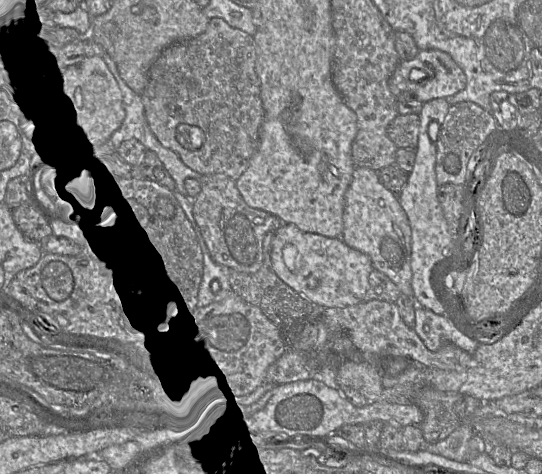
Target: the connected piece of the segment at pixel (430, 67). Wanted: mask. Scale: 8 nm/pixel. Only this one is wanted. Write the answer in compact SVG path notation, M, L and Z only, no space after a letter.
M421 50L411 60L400 61L389 78L388 86L398 98L402 93L412 93L413 100L422 103L437 98L448 98L466 87L467 79L463 70L447 53L440 50Z

